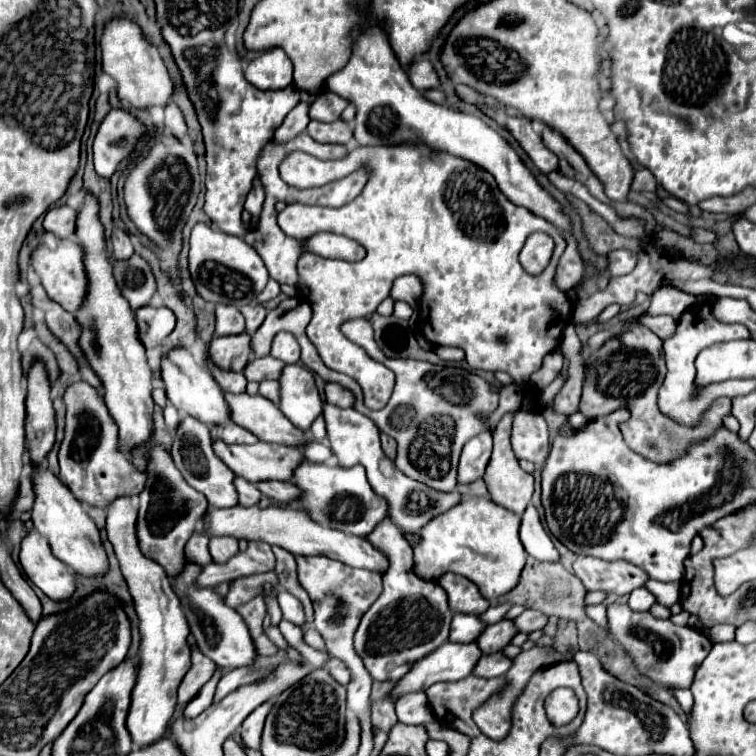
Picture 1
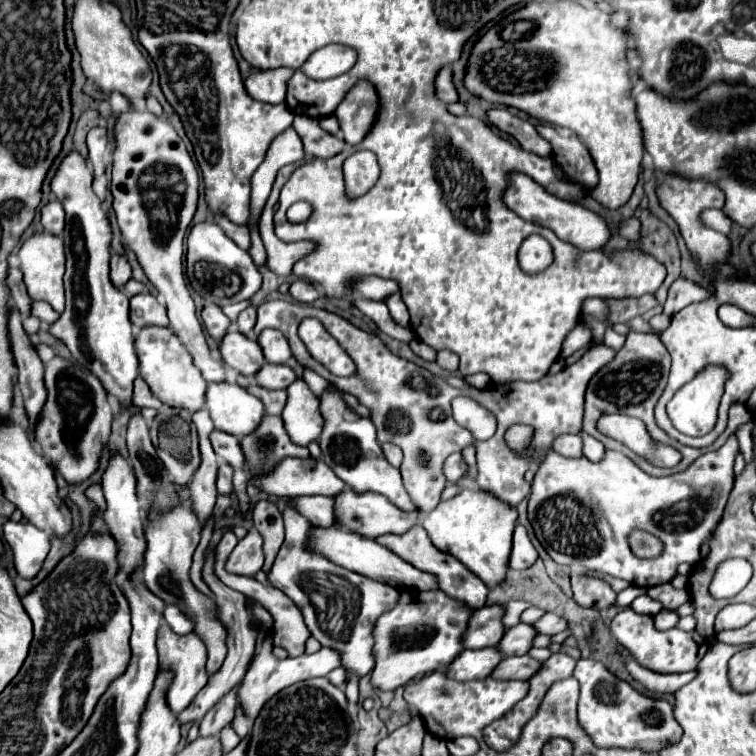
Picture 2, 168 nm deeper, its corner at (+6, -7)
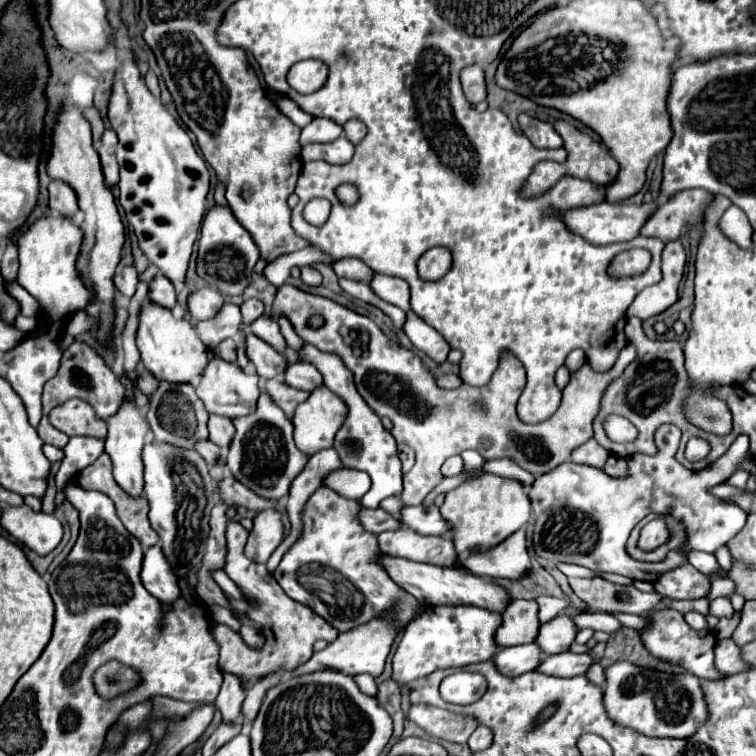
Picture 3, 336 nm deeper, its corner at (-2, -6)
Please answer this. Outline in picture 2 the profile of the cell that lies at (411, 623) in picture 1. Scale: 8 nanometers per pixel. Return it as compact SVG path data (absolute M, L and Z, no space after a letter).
M402 589L400 591L400 601L396 601L396 605L388 613L382 613L376 621L376 625L374 625L372 653L376 657L376 665L374 665L370 683L380 691L394 691L394 689L406 685L416 675L432 673L432 671L438 671L440 667L448 665L464 649L460 645L460 637L466 629L466 623L468 623L470 615L472 615L472 609L468 609L466 605L460 605L458 601L452 601L440 589L434 589L434 591Z

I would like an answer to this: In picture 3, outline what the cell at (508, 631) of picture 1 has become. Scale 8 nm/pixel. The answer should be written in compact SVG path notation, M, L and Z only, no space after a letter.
M556 616L554 620L540 626L536 644L542 648L544 654L560 654L574 644L576 634L578 628L576 624L572 624L570 616Z

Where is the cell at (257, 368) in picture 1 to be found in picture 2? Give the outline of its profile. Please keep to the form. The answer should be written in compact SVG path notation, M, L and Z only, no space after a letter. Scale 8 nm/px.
M266 363L262 369L254 375L258 385L264 385L266 389L286 389L294 379L294 371L288 365L272 365Z

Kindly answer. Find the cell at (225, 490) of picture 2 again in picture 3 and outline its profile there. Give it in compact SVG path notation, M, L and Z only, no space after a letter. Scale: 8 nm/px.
M200 440L200 442L196 442L196 452L198 452L208 464L216 462L218 456L220 456L220 448L218 448L216 444L212 444L212 440Z

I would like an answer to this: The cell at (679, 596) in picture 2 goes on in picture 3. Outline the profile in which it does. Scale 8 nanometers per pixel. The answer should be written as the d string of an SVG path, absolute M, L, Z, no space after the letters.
M730 578L714 580L714 582L712 582L712 590L710 590L710 594L708 594L708 600L714 600L714 598L718 598L718 596L730 596L730 594L734 594L734 590L736 590L734 580L730 580Z

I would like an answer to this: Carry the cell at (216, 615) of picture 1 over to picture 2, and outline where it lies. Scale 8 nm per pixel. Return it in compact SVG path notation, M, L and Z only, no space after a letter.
M176 485L176 489L182 493L182 505L174 507L172 511L152 517L152 521L148 523L146 529L146 541L148 541L148 549L144 553L144 579L148 589L160 597L164 601L164 605L176 605L186 617L190 617L194 621L194 633L204 641L206 649L208 649L208 661L206 661L206 671L212 675L214 671L220 669L224 657L226 657L226 639L228 639L228 631L224 627L224 623L220 621L220 617L216 615L216 601L212 601L210 595L204 595L202 591L198 591L192 581L190 581L190 565L192 565L192 553L200 541L200 523L196 519L196 515L192 513L190 501L184 493L182 487Z

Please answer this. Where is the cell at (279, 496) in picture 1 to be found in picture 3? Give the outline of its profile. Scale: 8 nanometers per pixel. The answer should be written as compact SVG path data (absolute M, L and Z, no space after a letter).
M362 508L360 510L360 522L366 530L374 532L374 534L380 534L384 530L398 530L402 528L402 522L398 518L394 518L392 514L384 512L382 508L376 508L376 510L368 510L368 508Z

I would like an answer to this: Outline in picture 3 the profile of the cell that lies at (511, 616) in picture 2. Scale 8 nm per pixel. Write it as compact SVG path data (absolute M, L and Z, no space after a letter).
M540 596L538 600L538 606L540 606L540 622L548 622L556 616L562 614L562 610L566 610L570 606L568 600L562 600L562 598L554 598L554 596Z

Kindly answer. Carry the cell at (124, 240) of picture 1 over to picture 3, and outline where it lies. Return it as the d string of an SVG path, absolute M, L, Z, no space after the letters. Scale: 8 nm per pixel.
M126 266L114 276L114 286L124 298L132 298L134 296L136 284L138 284L138 272L136 272L134 266Z

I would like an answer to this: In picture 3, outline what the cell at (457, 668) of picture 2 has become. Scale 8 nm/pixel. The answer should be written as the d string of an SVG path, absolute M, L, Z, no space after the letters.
M524 644L524 646L510 646L510 648L500 648L494 656L494 662L498 670L506 676L520 676L524 672L536 670L544 654L536 644Z

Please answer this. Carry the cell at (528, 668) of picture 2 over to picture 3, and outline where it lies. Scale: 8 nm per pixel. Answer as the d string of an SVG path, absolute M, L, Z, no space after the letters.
M562 652L562 654L546 656L540 662L538 672L550 674L550 676L560 676L560 678L572 678L572 676L584 676L592 664L594 664L594 660L588 654Z

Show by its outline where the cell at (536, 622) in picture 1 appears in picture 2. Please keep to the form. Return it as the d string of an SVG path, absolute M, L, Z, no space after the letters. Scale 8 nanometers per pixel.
M554 613L542 615L534 625L536 625L536 631L542 635L554 635L554 633L560 633L566 629L566 621Z

